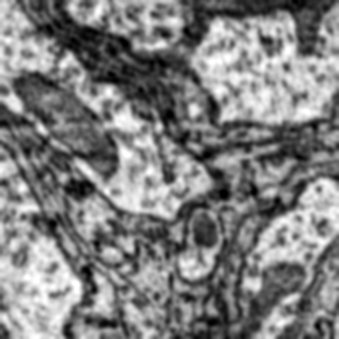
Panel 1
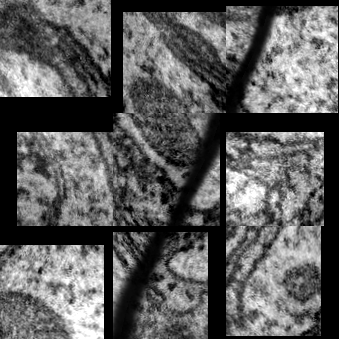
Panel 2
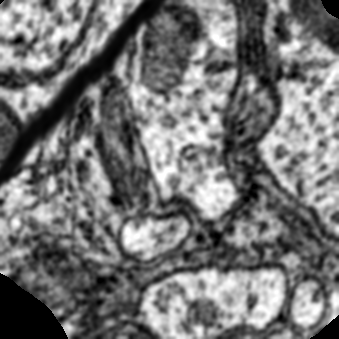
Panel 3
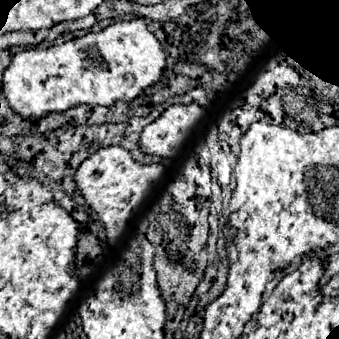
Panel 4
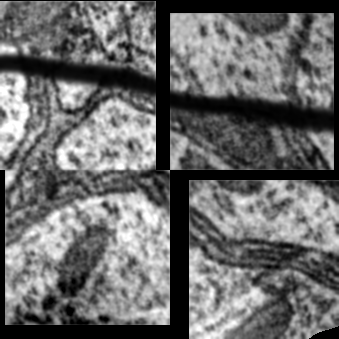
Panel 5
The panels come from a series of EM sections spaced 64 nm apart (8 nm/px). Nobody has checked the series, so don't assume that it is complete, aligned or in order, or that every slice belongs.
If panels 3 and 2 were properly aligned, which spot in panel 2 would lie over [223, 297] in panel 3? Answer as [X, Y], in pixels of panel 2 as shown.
[313, 243]

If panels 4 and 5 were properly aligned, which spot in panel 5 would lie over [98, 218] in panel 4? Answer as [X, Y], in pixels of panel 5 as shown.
[137, 172]

